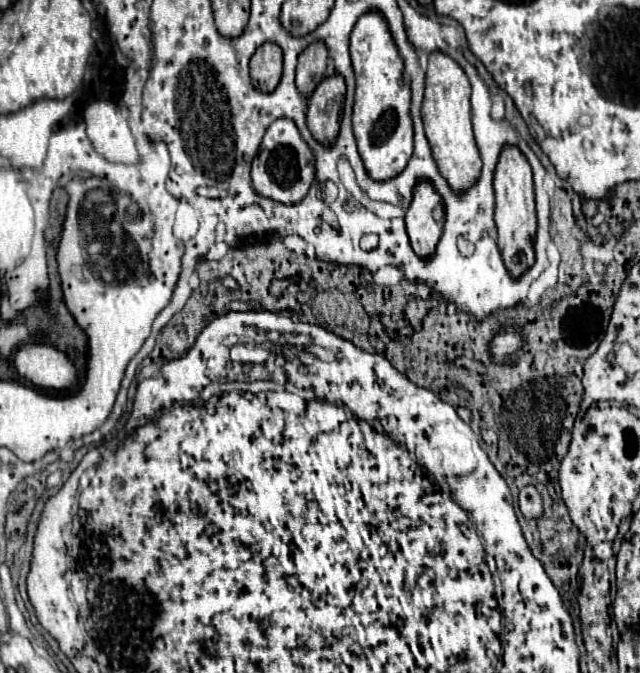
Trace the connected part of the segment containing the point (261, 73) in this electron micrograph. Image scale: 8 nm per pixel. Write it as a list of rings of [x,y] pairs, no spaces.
[[[264,43],[250,59],[250,77],[258,91],[270,93],[282,77],[282,49],[276,43]]]

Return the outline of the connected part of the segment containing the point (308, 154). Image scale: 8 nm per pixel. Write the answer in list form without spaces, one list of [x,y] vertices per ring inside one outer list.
[[[280,117],[266,129],[258,155],[252,161],[250,175],[252,175],[252,185],[254,185],[256,193],[260,193],[268,199],[276,199],[280,203],[292,205],[306,197],[308,189],[312,187],[312,183],[316,179],[314,153],[312,153],[310,145],[302,139],[302,135],[292,119]]]

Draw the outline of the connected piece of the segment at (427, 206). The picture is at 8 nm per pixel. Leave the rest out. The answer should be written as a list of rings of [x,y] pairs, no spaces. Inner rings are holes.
[[[418,181],[412,191],[412,203],[406,211],[406,229],[412,249],[420,255],[432,255],[446,221],[444,201],[430,181]]]

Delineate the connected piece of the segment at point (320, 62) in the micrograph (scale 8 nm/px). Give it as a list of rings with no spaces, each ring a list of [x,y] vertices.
[[[316,41],[308,45],[300,55],[298,55],[298,67],[296,67],[296,85],[298,89],[308,97],[316,85],[324,79],[326,75],[326,65],[328,63],[328,49],[322,41]]]

